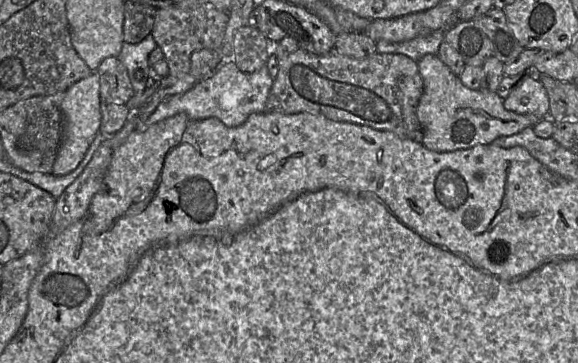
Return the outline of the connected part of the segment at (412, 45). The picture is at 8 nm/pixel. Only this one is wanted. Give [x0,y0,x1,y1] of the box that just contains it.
[376,30,444,62]

